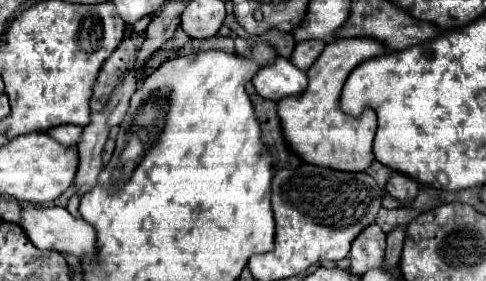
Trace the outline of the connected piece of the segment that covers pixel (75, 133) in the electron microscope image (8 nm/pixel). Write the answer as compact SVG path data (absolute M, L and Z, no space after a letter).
M61 125L61 127L53 127L51 131L47 131L55 141L63 143L63 145L75 145L81 137L81 127L77 125Z

